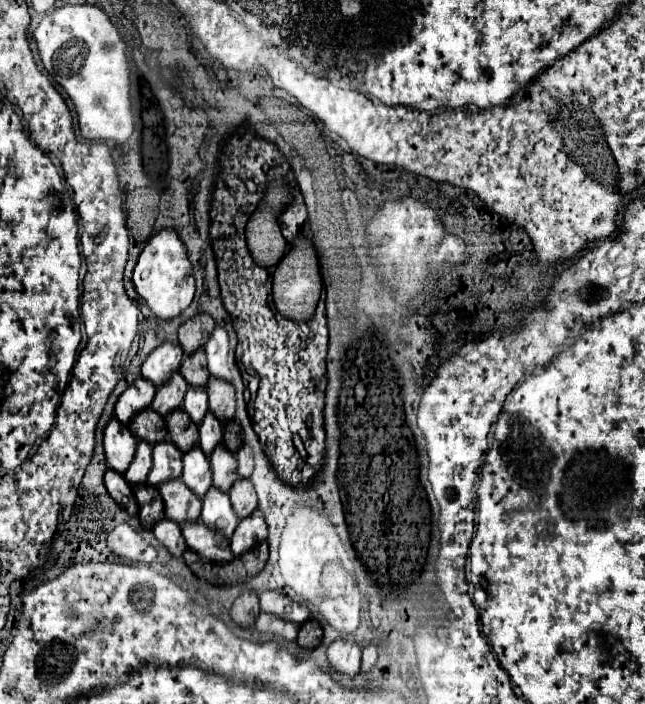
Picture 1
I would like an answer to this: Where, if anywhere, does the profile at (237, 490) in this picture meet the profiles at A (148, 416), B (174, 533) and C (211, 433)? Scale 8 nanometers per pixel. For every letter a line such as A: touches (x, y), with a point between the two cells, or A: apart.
A: apart
B: apart
C: apart

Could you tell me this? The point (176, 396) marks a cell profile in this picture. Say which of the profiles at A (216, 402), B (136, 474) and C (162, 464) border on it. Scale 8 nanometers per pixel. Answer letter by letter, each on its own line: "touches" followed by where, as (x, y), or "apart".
A: apart
B: apart
C: apart

